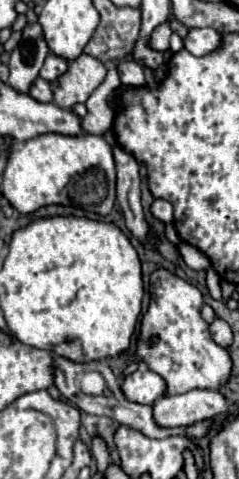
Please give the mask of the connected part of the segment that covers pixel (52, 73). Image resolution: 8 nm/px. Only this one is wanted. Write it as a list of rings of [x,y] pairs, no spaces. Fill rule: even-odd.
[[[49,54],[49,56],[45,58],[45,64],[43,64],[39,76],[45,78],[45,80],[49,80],[49,82],[53,82],[53,80],[57,80],[65,70],[67,70],[67,60],[61,58],[61,56]]]

